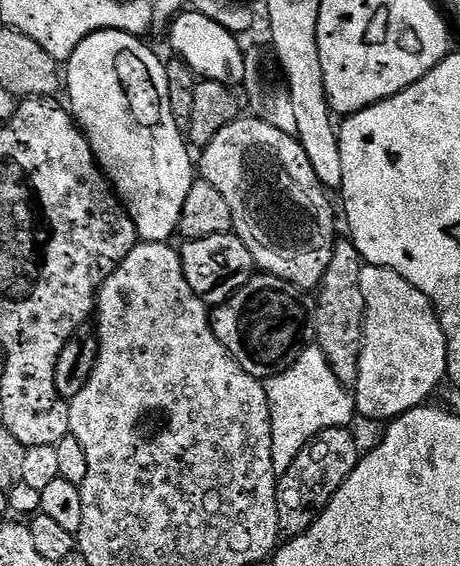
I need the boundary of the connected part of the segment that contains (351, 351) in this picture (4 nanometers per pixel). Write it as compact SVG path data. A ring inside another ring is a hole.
M351 239L337 240L336 249L330 257L330 267L326 269L326 275L320 280L316 302L316 323L314 326L314 341L320 346L326 355L334 375L346 387L355 386L360 371L360 352L364 342L364 300L362 299L362 271L364 265L360 252L356 249Z

